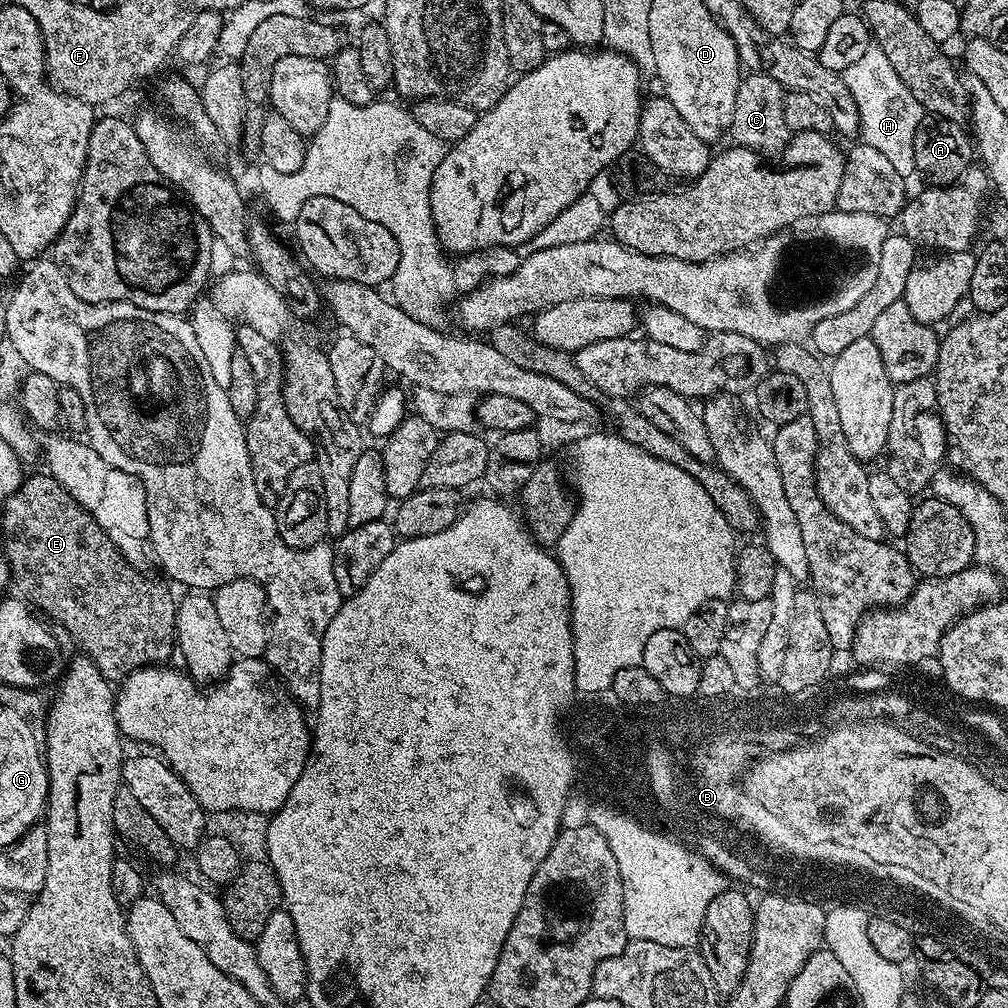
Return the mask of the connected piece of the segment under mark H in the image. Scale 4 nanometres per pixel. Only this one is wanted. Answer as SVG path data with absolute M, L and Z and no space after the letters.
M871 47L842 74L846 88L854 98L860 119L859 135L863 143L874 146L874 150L889 160L898 170L898 174L905 178L916 172L916 159L914 158L914 134L918 126L926 119L924 107L910 94L906 82L898 78L894 66L886 59L886 54L878 47Z

